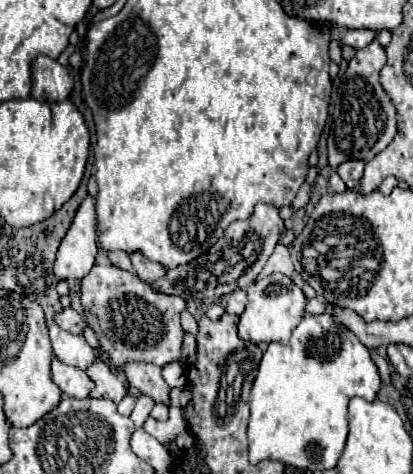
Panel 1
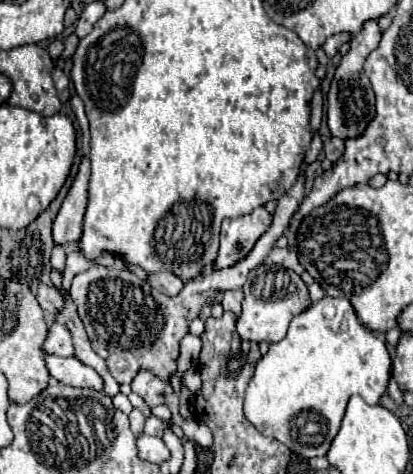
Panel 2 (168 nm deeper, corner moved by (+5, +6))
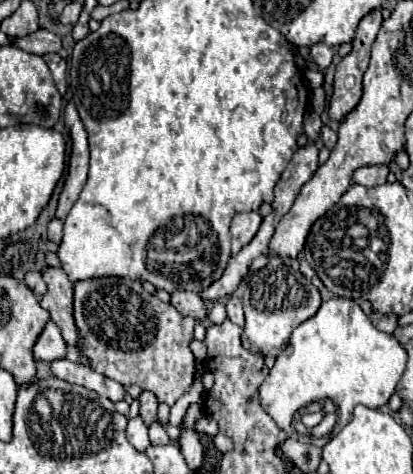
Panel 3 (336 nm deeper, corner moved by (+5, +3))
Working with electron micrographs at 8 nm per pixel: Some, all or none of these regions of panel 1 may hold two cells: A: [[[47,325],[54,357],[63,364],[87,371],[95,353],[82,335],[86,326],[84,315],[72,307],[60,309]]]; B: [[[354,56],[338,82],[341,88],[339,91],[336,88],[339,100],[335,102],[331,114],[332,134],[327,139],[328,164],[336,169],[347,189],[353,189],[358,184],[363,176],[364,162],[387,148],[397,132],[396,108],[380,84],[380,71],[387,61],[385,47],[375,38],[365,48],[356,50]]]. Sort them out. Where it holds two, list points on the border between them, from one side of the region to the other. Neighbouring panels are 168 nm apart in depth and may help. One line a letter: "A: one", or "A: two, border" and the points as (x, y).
A: two, border (51, 322), (57, 323), (72, 333), (81, 335)
B: two, border (363, 162), (360, 159), (347, 159), (336, 169)

